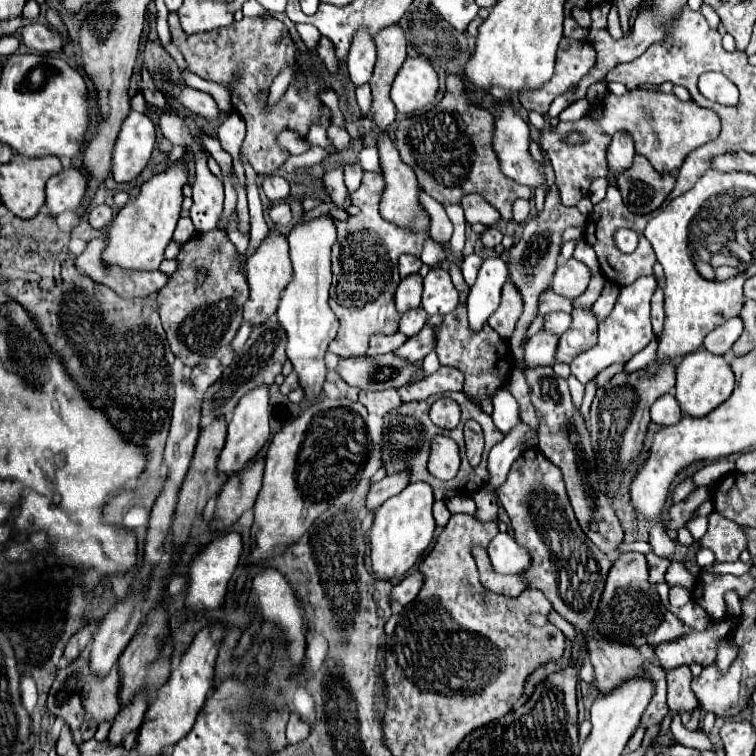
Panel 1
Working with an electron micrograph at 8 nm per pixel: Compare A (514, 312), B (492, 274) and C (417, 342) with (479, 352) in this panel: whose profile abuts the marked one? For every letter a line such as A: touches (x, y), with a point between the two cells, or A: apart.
A: touches (496, 332)
B: touches (468, 320)
C: touches (436, 339)

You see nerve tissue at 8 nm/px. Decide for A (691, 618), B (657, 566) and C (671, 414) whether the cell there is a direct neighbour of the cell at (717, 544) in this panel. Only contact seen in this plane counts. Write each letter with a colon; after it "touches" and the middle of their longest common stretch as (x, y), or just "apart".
A: apart
B: apart
C: apart

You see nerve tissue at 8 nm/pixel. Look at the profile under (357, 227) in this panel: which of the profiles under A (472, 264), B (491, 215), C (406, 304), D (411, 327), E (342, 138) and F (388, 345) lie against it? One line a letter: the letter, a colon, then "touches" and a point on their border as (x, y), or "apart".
A: apart
B: apart
C: touches (394, 301)
D: touches (398, 323)
E: apart
F: touches (381, 334)

